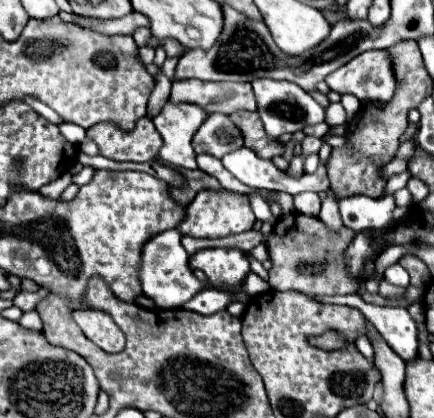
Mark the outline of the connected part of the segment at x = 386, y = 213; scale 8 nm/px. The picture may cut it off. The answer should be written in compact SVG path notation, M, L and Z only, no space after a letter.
M392 194L376 200L366 196L352 196L346 200L340 200L342 222L354 232L386 226L392 220L394 208L396 208L396 202Z

